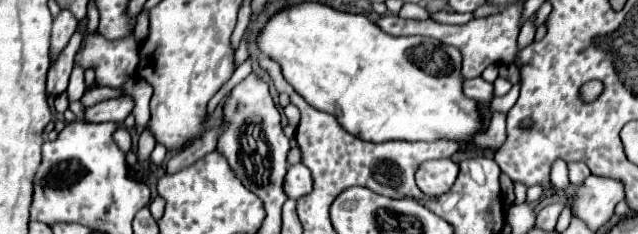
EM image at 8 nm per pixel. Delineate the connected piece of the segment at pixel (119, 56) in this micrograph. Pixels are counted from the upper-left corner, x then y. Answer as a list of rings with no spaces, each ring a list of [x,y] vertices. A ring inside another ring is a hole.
[[[81,19],[79,25],[83,33],[83,43],[75,55],[75,65],[83,69],[93,69],[99,87],[123,85],[137,69],[139,43],[133,39],[133,35],[109,41],[97,31],[87,33],[87,19]]]

